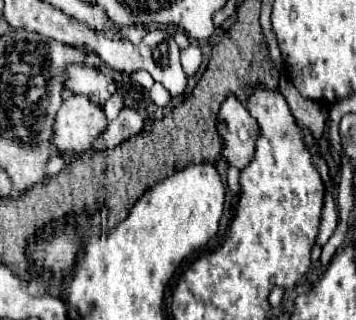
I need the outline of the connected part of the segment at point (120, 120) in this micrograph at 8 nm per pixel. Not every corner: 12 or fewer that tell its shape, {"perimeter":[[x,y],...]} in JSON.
{"perimeter":[[125,106],[99,136],[101,148],[115,148],[143,130],[141,112]]}

